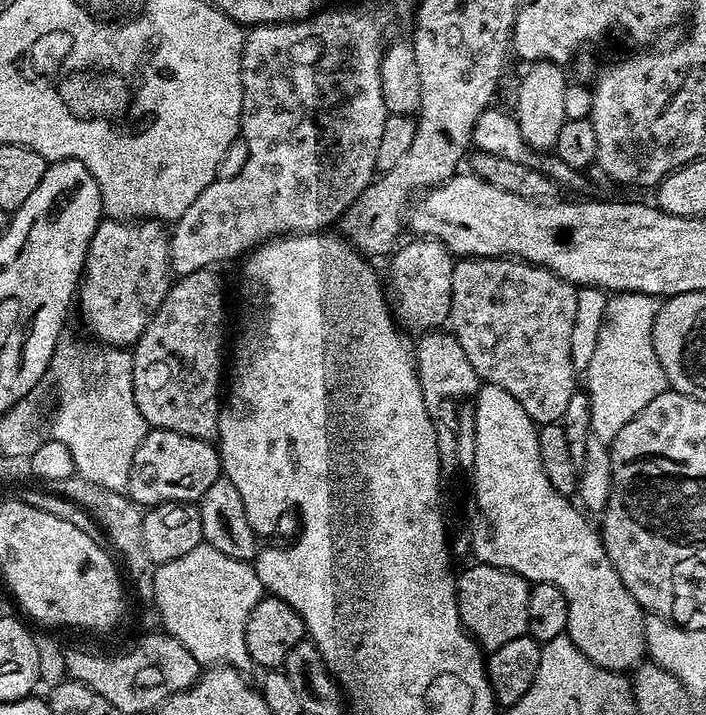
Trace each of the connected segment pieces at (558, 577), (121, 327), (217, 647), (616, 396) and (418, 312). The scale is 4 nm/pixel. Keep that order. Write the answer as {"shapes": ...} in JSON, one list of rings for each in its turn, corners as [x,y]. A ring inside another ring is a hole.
{"shapes":[[[[484,384],[476,396],[474,486],[476,487],[476,518],[470,525],[471,555],[479,563],[517,572],[530,582],[558,586],[558,590],[562,590],[562,594],[566,594],[566,606],[568,607],[568,631],[566,635],[574,642],[574,646],[578,650],[582,650],[582,654],[586,654],[586,658],[590,658],[590,662],[594,662],[600,668],[621,674],[635,669],[636,665],[641,663],[646,656],[644,647],[644,617],[646,613],[643,608],[638,606],[638,602],[634,602],[630,590],[626,590],[626,586],[622,586],[622,578],[618,578],[618,570],[614,570],[614,566],[604,549],[604,543],[600,541],[600,533],[594,527],[593,521],[591,524],[588,521],[591,519],[569,497],[558,494],[558,490],[554,490],[554,486],[550,486],[550,478],[546,478],[546,470],[542,470],[542,458],[538,454],[538,425],[536,421],[530,418],[530,414],[526,414],[526,410],[522,410],[518,398],[514,398],[514,394],[506,394],[506,390],[502,390],[502,386]]],[[[111,218],[101,219],[100,225],[94,230],[94,238],[90,238],[90,246],[88,247],[88,257],[84,260],[84,271],[80,287],[78,289],[78,308],[80,304],[80,320],[84,323],[86,329],[94,335],[99,343],[109,346],[132,346],[135,345],[136,339],[142,334],[142,330],[146,330],[146,326],[150,322],[152,315],[158,310],[158,306],[162,306],[162,302],[166,298],[168,289],[174,283],[174,273],[172,270],[172,259],[170,258],[170,246],[168,245],[170,232],[167,227],[159,220],[113,220]]],[[[205,543],[190,550],[190,554],[182,554],[182,558],[159,565],[154,574],[154,608],[160,611],[163,631],[182,642],[182,646],[194,654],[201,666],[227,666],[241,670],[253,667],[246,650],[246,618],[250,618],[250,610],[254,610],[254,606],[258,606],[265,595],[264,583],[249,561],[230,558],[222,554],[222,550],[214,550],[214,546]]],[[[617,292],[606,306],[598,346],[594,346],[594,358],[590,358],[586,369],[591,435],[603,444],[611,445],[630,418],[646,410],[658,394],[669,391],[668,379],[658,362],[658,354],[654,354],[652,341],[657,307],[657,297],[647,296],[645,292]]],[[[412,238],[409,244],[401,243],[397,247],[387,264],[386,299],[397,325],[405,333],[416,332],[415,334],[423,334],[447,325],[450,294],[454,294],[456,265],[451,250],[440,240]]]]}

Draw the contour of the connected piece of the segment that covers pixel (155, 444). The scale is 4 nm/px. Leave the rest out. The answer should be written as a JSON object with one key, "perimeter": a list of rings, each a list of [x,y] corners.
{"perimeter":[[[154,428],[145,431],[138,450],[134,450],[126,495],[141,506],[179,500],[199,502],[206,490],[210,490],[210,486],[221,476],[220,453],[213,441],[190,438],[174,430]]]}

